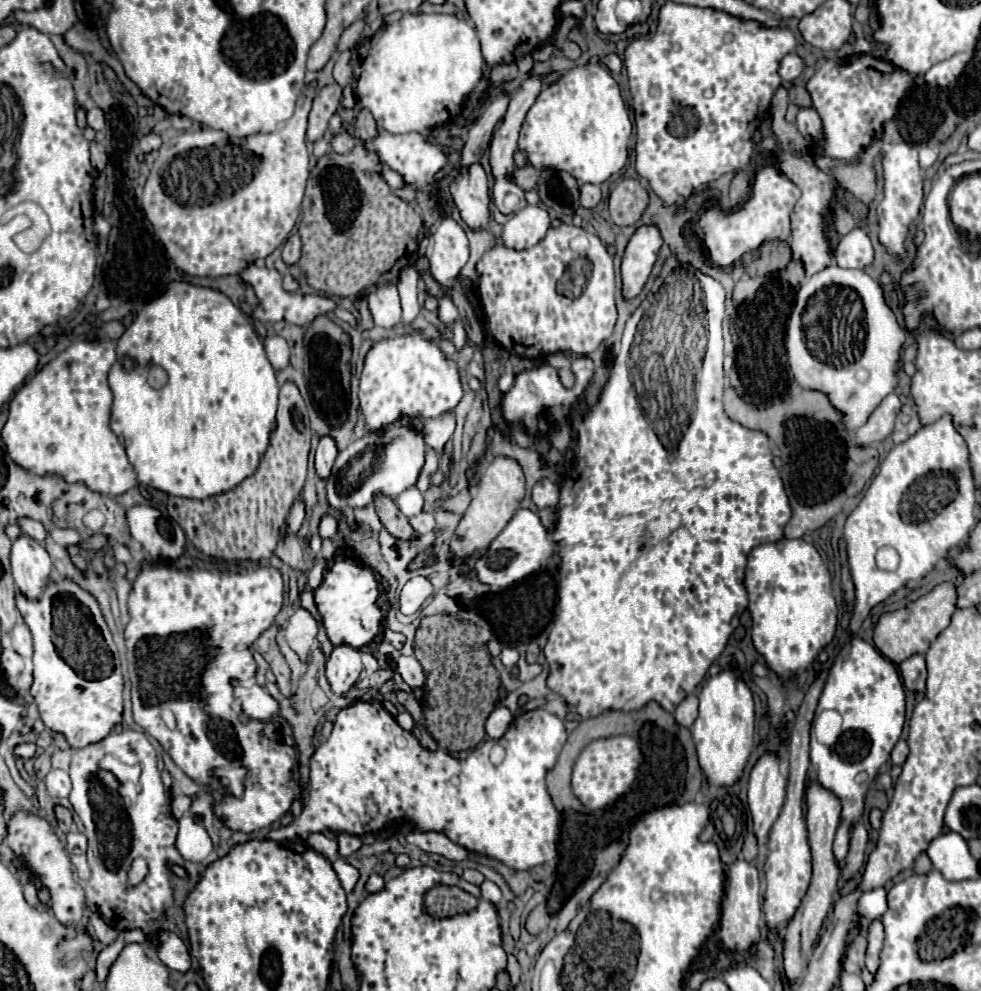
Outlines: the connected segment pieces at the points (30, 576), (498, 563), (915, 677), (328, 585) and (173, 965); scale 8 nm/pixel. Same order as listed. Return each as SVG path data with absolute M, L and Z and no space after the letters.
M22 534L12 546L10 562L20 592L30 600L38 600L38 596L42 596L42 588L52 580L52 558L46 548Z
M520 508L510 518L506 528L492 540L492 544L476 560L476 574L482 584L488 584L496 592L500 592L524 580L526 576L542 570L554 552L556 552L556 542L548 536L548 530L542 526L538 514Z
M914 654L900 662L900 676L904 680L904 686L912 692L924 692L926 686L926 662L922 654Z
M336 558L328 564L328 570L324 574L324 582L318 590L314 590L314 600L318 606L318 612L322 614L326 634L334 646L348 644L356 650L366 646L376 638L376 634L382 630L382 610L378 608L376 600L380 596L378 582L374 578L374 572L352 558Z
M162 930L158 934L160 946L158 946L158 956L162 960L162 964L166 964L170 970L176 972L188 972L190 970L190 954L186 944L168 930Z

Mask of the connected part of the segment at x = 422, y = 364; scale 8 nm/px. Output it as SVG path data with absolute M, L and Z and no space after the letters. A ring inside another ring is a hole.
M422 332L378 340L366 354L358 398L366 428L374 436L382 436L386 424L394 424L400 418L408 418L410 426L422 430L424 420L452 412L462 396L464 390L456 360L444 354Z

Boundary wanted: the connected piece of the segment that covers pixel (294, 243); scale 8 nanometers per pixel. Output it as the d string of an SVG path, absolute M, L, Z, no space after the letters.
M296 232L286 240L286 244L282 248L282 258L286 264L298 262L298 258L300 258L300 236Z

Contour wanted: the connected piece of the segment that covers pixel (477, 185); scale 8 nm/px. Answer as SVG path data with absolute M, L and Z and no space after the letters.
M472 164L470 168L466 168L466 172L462 172L460 180L456 180L452 184L452 200L460 208L462 220L470 228L476 230L476 228L488 226L490 194L488 194L486 172L480 164Z

